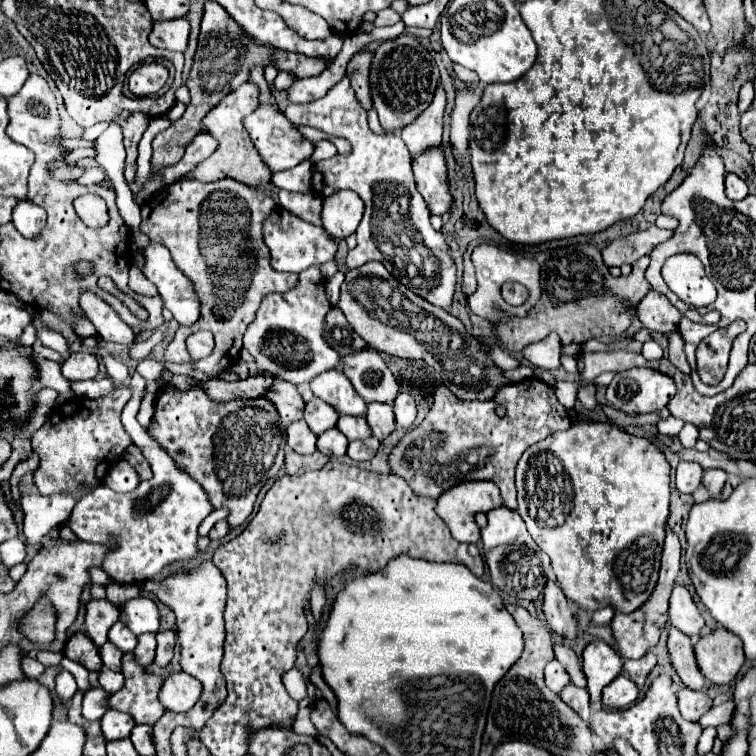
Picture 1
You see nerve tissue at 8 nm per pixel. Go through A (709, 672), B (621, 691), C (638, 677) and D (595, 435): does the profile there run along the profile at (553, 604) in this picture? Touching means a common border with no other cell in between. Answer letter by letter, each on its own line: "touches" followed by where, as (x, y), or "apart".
A: apart
B: apart
C: apart
D: touches (562, 592)

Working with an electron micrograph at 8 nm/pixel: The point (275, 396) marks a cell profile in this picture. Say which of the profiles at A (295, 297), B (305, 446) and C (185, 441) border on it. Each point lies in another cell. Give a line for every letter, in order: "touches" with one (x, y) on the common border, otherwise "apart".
A: touches (287, 381)
B: touches (294, 421)
C: touches (277, 411)

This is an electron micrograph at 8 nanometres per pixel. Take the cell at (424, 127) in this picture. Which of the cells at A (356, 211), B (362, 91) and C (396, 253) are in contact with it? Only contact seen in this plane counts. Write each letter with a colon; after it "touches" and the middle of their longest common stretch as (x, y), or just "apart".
A: apart
B: apart
C: touches (405, 144)

